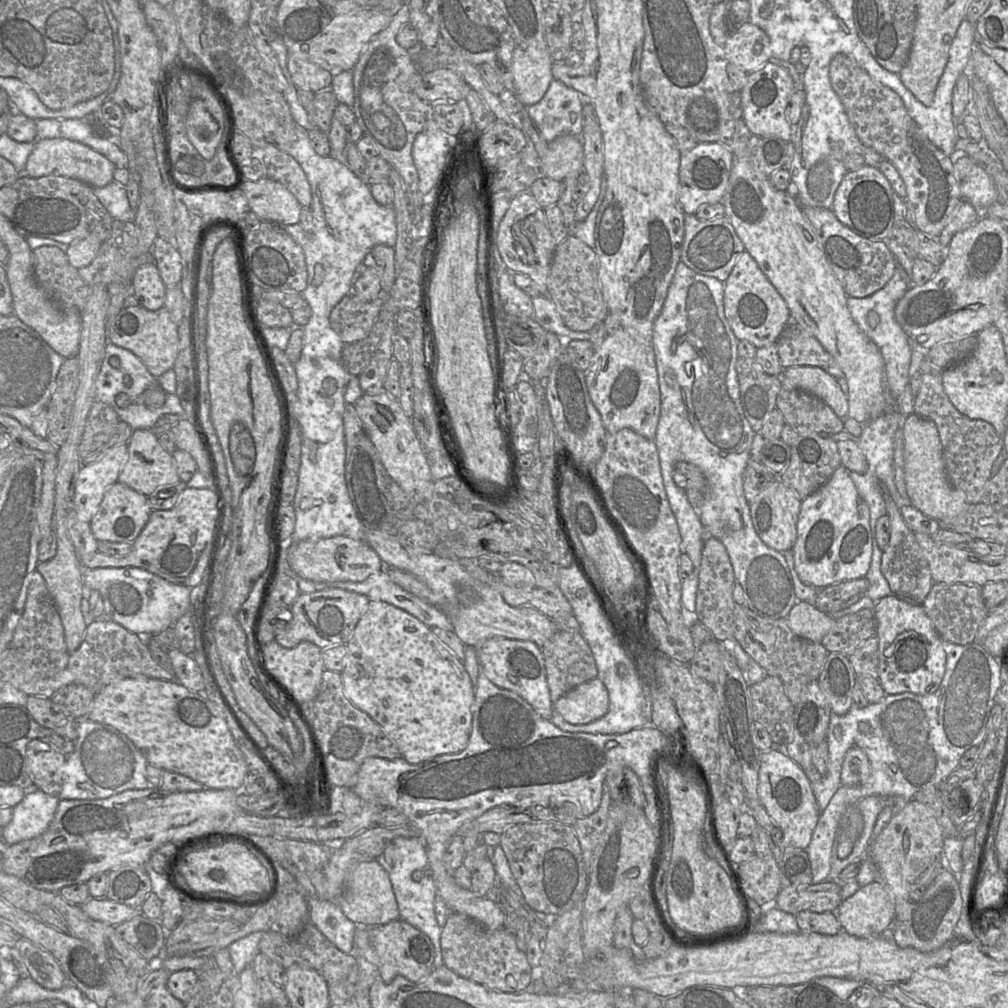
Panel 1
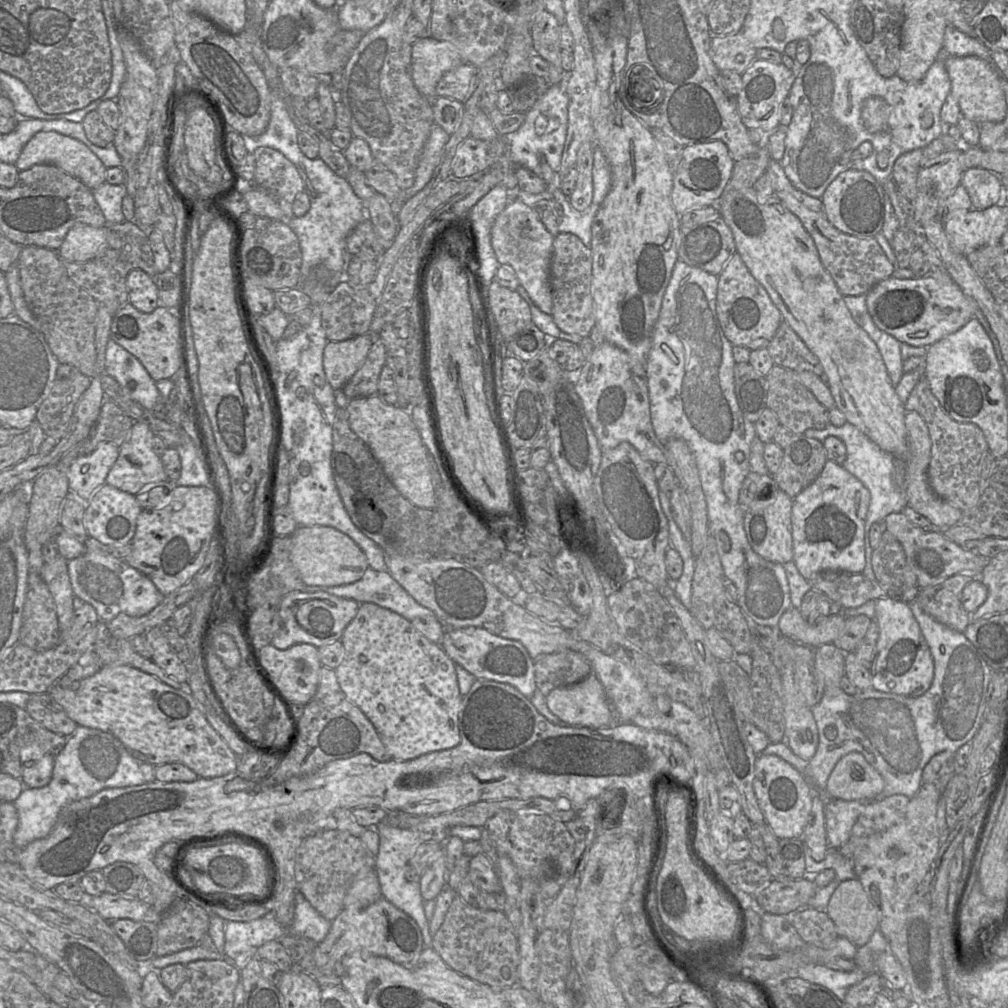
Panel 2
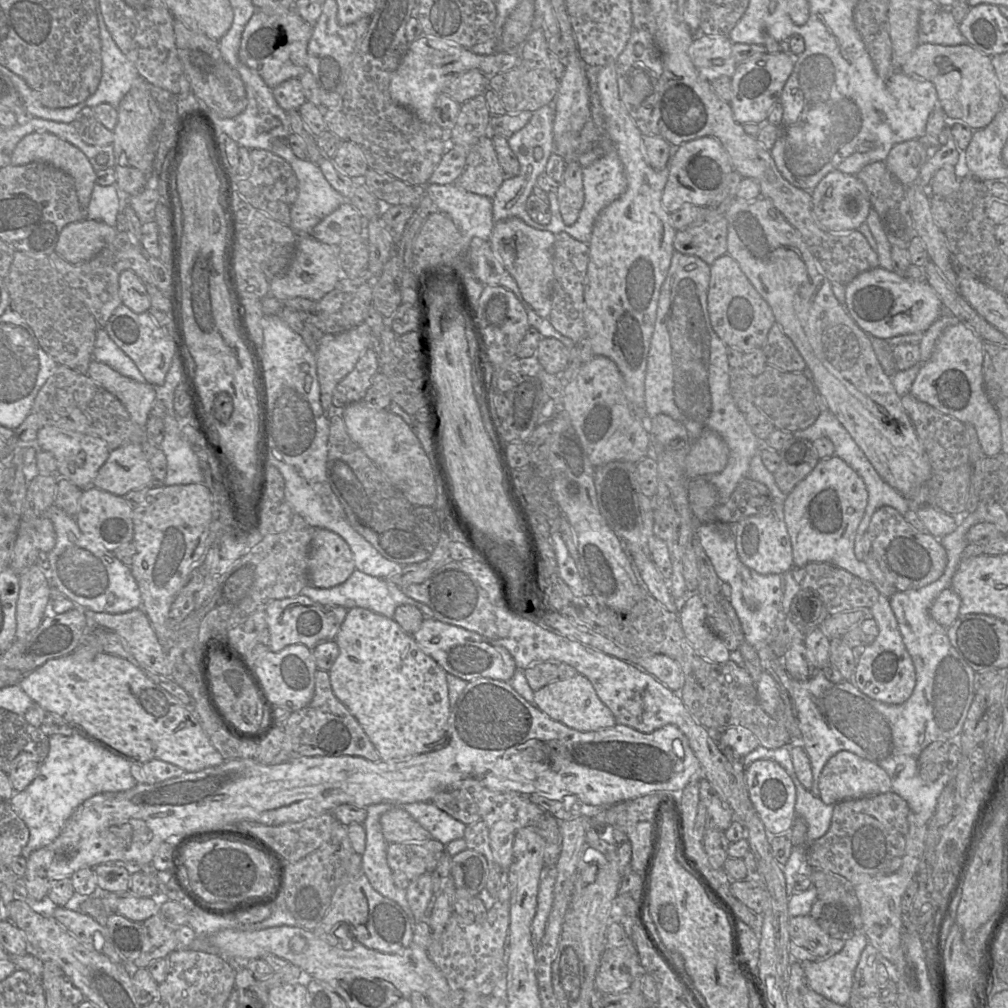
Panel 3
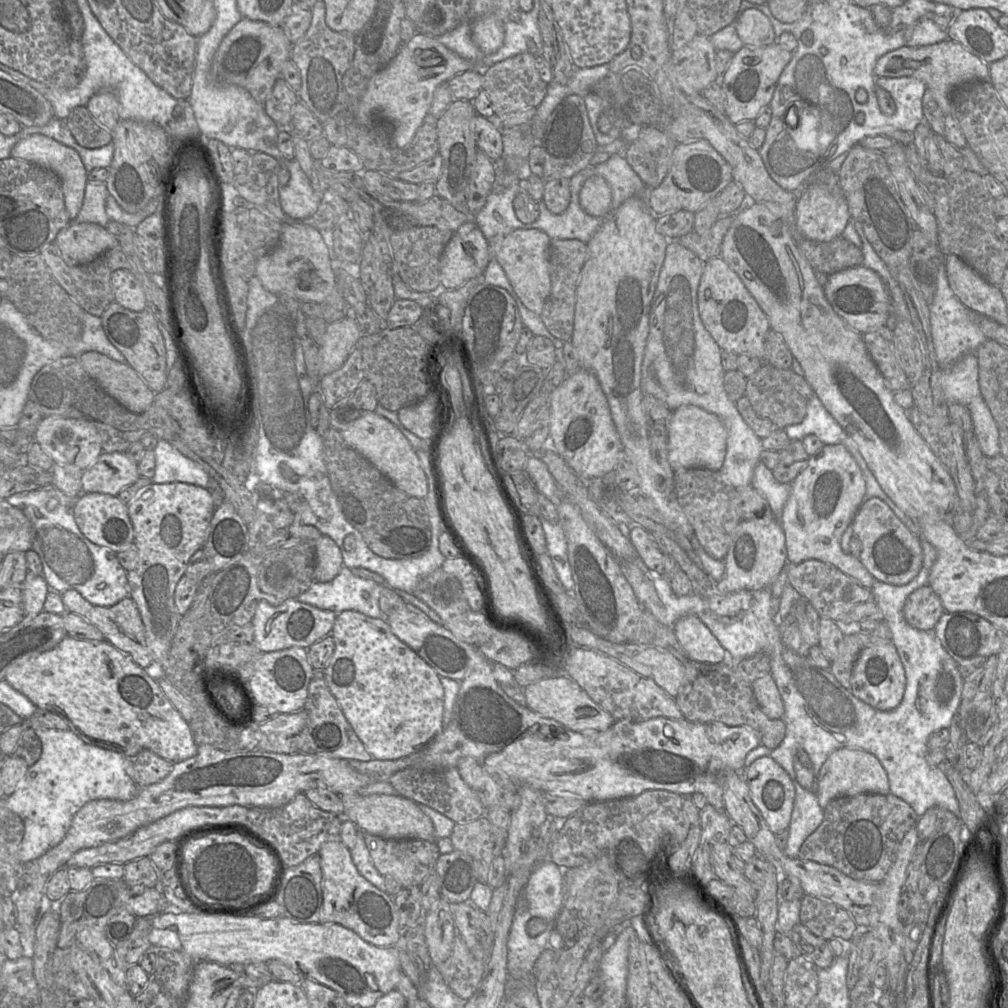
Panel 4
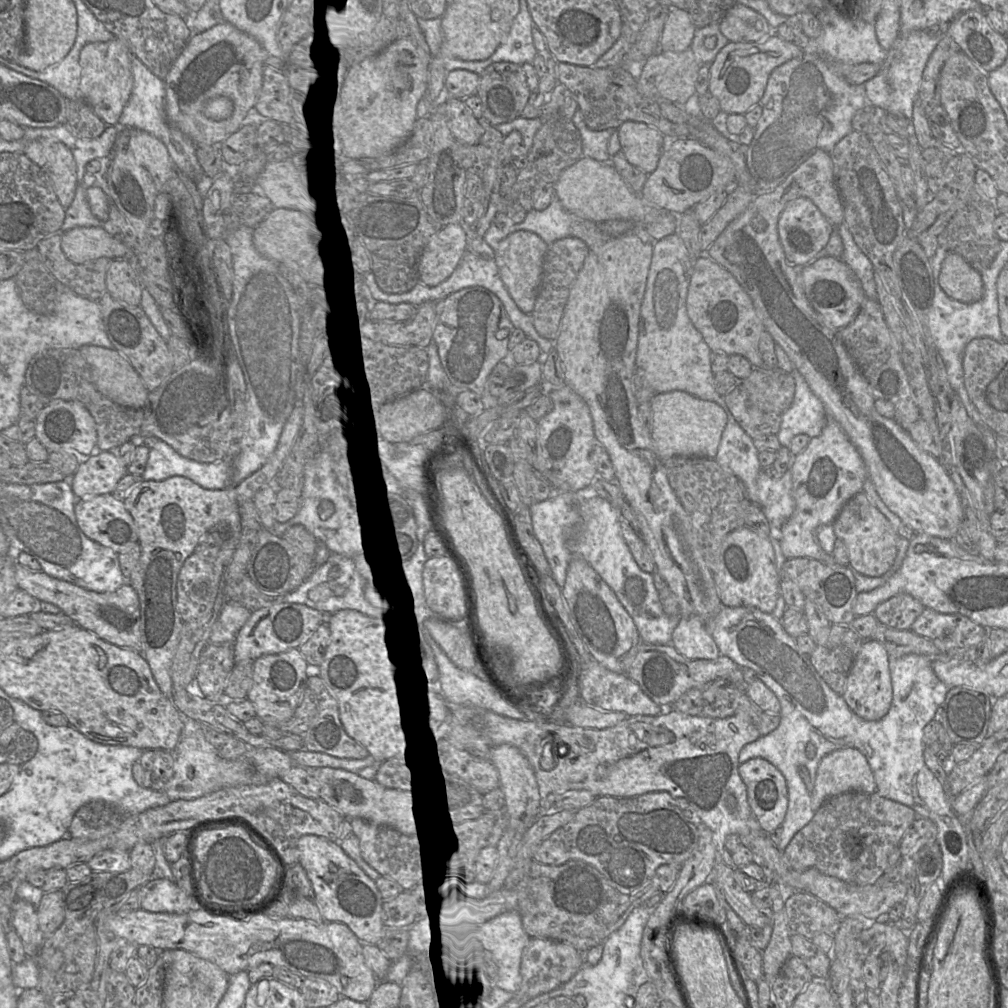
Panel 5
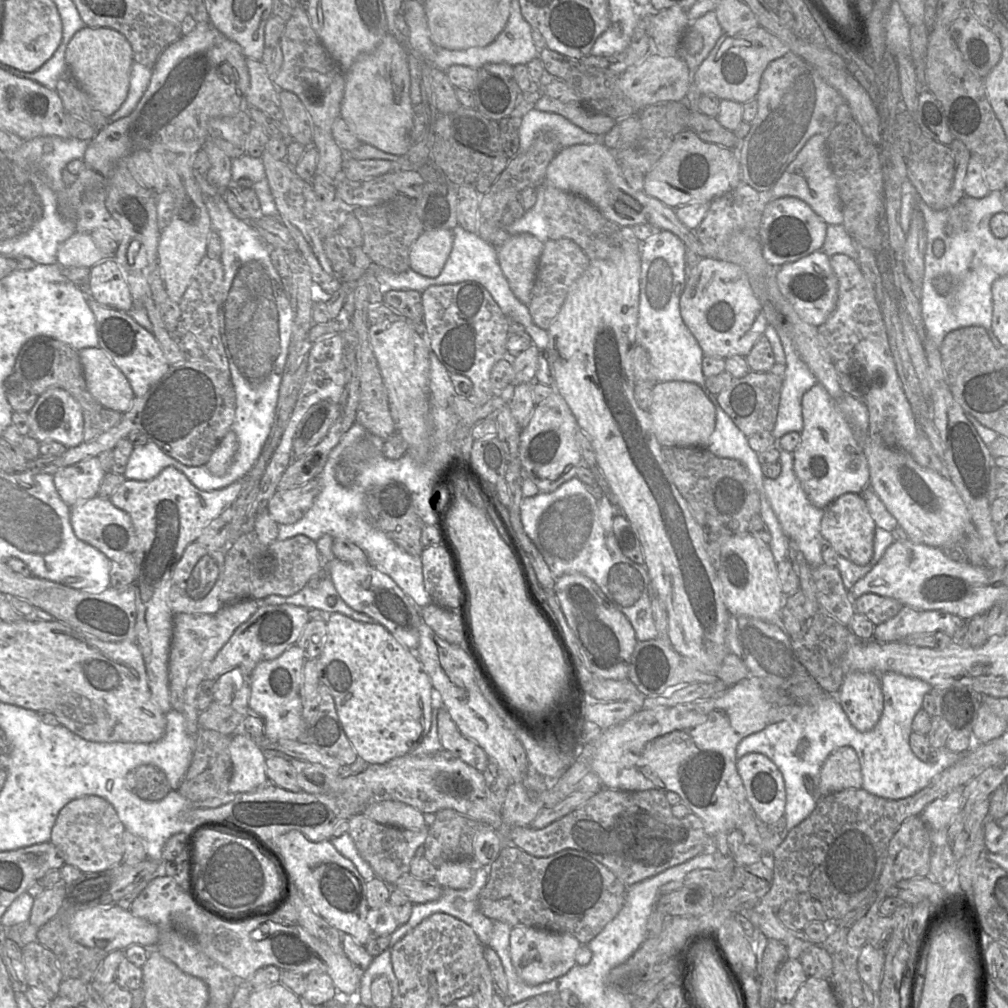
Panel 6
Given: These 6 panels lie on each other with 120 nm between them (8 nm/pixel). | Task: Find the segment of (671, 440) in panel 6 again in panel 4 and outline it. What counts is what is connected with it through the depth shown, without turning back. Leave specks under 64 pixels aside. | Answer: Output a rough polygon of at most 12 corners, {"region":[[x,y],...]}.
{"region":[[694,405],[672,411],[673,470],[719,471],[726,456],[722,420]]}

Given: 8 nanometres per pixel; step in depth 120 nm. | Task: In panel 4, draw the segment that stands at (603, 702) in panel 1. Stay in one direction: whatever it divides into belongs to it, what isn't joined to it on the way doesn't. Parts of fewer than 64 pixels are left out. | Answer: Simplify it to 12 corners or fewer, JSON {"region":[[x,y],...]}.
{"region":[[568,675],[523,688],[526,706],[572,731],[616,719]]}

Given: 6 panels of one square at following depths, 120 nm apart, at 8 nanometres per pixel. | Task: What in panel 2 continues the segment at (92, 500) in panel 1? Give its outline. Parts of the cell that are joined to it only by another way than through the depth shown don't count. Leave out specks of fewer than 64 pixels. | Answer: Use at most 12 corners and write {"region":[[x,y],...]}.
{"region":[[101,442],[66,472],[86,503],[105,484],[119,450]]}

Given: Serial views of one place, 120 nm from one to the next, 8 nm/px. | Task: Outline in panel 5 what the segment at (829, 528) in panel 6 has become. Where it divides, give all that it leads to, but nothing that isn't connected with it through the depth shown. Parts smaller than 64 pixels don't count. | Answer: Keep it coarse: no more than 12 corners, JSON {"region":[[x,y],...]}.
{"region":[[863,492],[832,526],[850,568],[887,578],[897,530]]}

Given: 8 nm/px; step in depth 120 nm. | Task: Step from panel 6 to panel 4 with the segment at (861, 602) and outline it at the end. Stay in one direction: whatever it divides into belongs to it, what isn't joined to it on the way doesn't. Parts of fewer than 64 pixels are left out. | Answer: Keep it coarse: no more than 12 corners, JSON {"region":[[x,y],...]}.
{"region":[[928,585],[903,609],[909,625],[933,632],[944,612]]}

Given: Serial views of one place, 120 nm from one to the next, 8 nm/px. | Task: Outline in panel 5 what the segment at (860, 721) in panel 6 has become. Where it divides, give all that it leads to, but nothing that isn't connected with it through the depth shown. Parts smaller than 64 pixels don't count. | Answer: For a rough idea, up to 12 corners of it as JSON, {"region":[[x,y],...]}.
{"region":[[864,640],[842,697],[878,721],[893,699],[889,655]]}

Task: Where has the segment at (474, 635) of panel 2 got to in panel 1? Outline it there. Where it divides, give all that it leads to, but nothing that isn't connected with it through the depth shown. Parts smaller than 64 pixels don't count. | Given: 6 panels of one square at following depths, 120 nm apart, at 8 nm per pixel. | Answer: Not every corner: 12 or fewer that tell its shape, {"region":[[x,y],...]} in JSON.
{"region":[[491,638],[481,671],[540,717],[554,709],[540,646]]}

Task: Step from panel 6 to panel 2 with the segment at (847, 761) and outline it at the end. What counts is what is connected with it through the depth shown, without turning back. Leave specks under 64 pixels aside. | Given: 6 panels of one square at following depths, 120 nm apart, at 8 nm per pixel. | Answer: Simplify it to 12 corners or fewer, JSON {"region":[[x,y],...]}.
{"region":[[858,752],[843,756],[824,791],[871,802],[882,775]]}

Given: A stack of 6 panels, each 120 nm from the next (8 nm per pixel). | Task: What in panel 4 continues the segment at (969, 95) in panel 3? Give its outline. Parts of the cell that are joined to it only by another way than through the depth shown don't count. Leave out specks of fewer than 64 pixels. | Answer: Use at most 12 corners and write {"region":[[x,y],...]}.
{"region":[[950,39],[901,47],[875,77],[917,78],[946,115],[955,88],[990,81],[990,65]]}

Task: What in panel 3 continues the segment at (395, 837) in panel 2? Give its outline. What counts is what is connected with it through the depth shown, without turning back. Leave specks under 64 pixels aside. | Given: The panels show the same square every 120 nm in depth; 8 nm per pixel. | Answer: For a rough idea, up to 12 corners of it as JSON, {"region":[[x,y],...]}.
{"region":[[395,804],[367,807],[362,870],[373,888],[414,920],[406,891],[387,863],[380,817]]}

